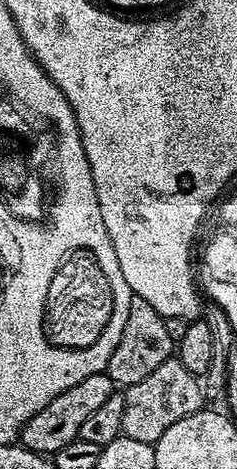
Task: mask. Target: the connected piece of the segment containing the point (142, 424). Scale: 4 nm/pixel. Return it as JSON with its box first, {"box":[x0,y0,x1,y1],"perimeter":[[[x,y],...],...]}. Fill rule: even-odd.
{"box":[121,357,205,445],"perimeter":[[[177,357],[166,359],[149,377],[137,381],[137,385],[126,388],[122,392],[125,397],[125,414],[121,420],[121,429],[125,437],[133,437],[133,441],[145,441],[154,445],[169,429],[169,425],[177,425],[181,417],[189,417],[204,406],[205,387],[200,376],[189,373],[185,365]]]}

